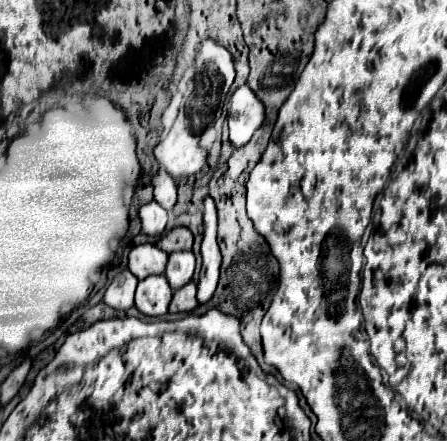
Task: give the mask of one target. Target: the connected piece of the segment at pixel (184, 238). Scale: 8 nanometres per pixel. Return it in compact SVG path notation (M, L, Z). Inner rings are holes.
M174 228L172 232L164 234L156 242L156 246L168 254L178 252L178 250L192 250L192 244L194 244L194 236L188 228Z

